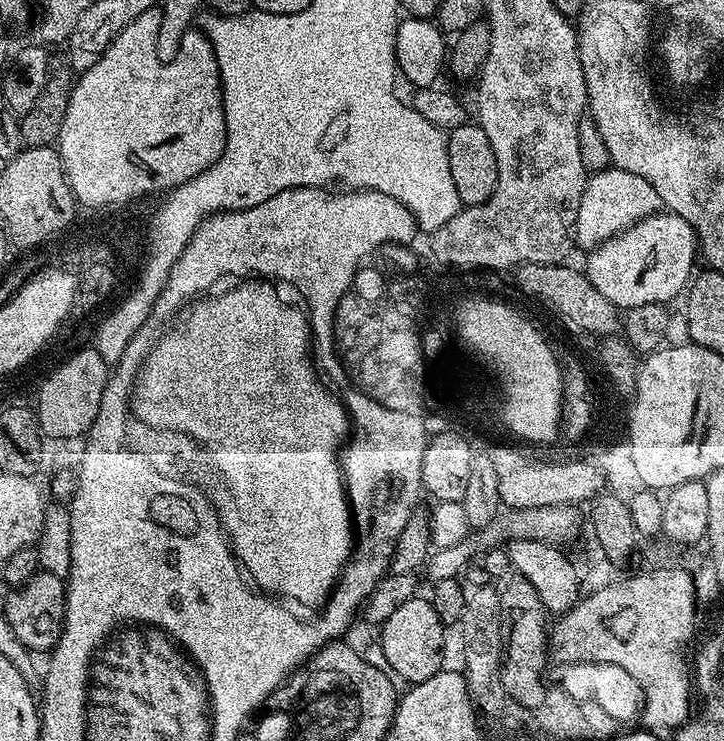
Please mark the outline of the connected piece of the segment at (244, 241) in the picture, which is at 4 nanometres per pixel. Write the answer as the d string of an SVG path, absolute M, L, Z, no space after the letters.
M322 188L282 190L282 194L266 198L266 202L258 202L258 206L215 212L201 220L178 262L174 262L166 286L162 286L148 316L154 316L164 300L172 302L190 282L204 284L204 276L218 277L214 278L217 285L228 276L289 280L304 284L312 338L317 345L324 344L333 339L339 300L367 261L364 259L385 245L411 245L416 232L418 225L412 213L390 194L337 190L329 194Z

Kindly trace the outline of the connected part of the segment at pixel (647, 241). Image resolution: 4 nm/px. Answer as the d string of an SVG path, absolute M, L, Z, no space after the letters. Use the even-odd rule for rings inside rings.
M661 210L652 216L642 218L634 226L622 230L618 235L599 244L597 248L591 249L586 259L585 275L588 281L596 284L595 288L598 291L611 296L617 304L630 304L632 307L643 306L647 303L667 305L668 300L674 299L679 292L681 295L687 289L694 275L694 269L697 267L696 260L698 264L698 245L694 230L690 222L686 222L686 218Z

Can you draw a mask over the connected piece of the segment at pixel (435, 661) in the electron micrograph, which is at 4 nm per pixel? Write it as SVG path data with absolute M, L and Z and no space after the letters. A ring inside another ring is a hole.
M413 598L404 602L378 628L380 632L378 643L382 654L386 654L386 662L390 662L390 666L394 666L397 674L402 674L402 678L406 678L410 686L426 682L426 678L434 678L434 674L438 674L445 667L446 625L438 618L431 599L420 599Z

